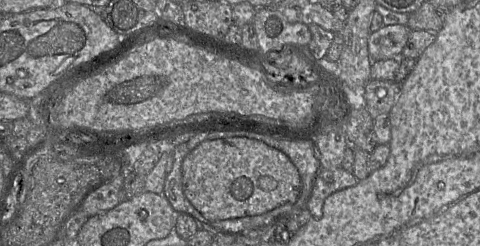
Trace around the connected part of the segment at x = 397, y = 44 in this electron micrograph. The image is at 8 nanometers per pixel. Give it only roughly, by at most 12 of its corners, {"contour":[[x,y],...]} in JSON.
{"contour":[[383,26],[368,38],[371,60],[403,58],[410,29]]}

